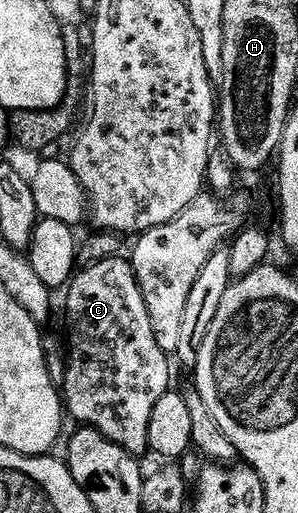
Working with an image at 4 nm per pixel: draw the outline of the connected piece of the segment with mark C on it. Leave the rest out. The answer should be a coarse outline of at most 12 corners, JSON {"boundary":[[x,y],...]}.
{"boundary":[[129,258],[79,266],[66,294],[65,414],[129,455],[171,356]]}

